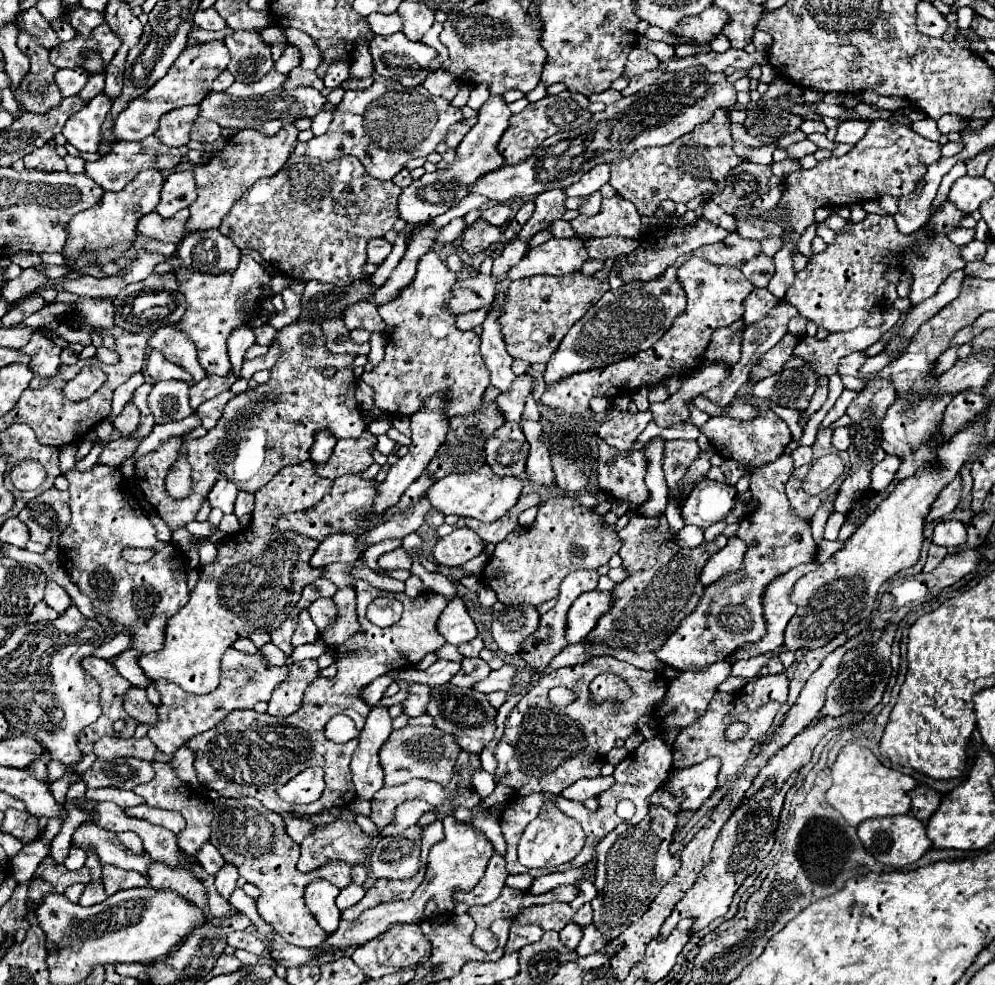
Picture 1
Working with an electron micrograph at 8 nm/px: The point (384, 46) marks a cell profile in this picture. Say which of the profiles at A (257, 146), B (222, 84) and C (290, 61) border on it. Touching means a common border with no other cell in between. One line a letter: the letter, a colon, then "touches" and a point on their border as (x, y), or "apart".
A: apart
B: apart
C: apart

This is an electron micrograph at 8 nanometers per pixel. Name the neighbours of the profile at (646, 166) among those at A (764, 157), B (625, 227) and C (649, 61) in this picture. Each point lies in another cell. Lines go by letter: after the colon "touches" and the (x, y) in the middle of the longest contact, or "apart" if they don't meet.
A: touches (737, 153)
B: touches (631, 202)
C: apart

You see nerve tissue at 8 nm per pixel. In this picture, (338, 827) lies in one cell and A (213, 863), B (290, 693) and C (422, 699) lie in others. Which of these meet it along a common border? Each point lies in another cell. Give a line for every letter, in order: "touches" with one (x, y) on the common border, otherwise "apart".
A: apart
B: apart
C: apart

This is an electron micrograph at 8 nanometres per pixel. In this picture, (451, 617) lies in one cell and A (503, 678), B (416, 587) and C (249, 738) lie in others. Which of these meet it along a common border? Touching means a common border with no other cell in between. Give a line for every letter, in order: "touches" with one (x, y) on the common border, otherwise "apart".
A: apart
B: apart
C: touches (437, 621)

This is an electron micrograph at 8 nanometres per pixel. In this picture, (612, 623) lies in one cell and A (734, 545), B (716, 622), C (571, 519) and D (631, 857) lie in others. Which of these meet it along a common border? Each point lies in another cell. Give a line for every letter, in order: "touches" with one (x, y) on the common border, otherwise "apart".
A: touches (707, 561)
B: touches (682, 618)
C: touches (620, 541)
D: apart

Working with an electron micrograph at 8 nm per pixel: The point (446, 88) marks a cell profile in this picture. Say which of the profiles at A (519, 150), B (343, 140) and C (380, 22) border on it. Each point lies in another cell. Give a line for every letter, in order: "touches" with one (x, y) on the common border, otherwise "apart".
A: apart
B: touches (434, 94)
C: apart

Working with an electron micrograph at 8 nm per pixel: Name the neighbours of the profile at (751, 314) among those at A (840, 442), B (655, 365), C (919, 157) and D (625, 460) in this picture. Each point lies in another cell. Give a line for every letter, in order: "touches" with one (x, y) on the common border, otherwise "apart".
A: apart
B: touches (743, 303)
C: touches (773, 295)
D: apart

